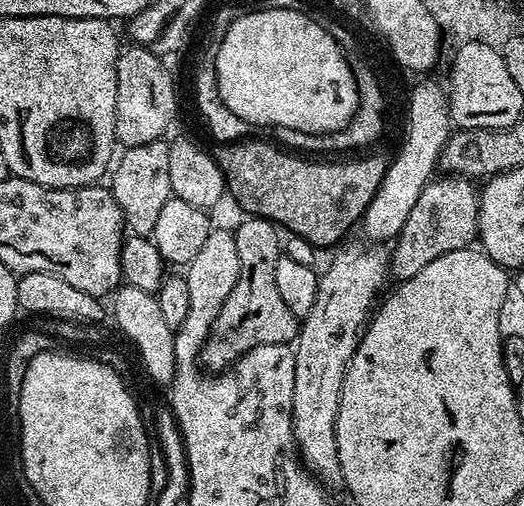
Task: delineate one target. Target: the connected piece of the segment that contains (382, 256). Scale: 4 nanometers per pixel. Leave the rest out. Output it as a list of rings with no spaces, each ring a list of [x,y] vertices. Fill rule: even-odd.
[[[382,243],[365,244],[354,245],[351,249],[339,248],[337,250],[339,253],[331,259],[330,266],[324,271],[321,270],[316,303],[312,303],[312,311],[308,311],[308,315],[301,318],[294,349],[296,384],[292,387],[292,427],[294,428],[296,453],[303,466],[309,469],[326,487],[334,484],[337,486],[342,480],[334,428],[338,414],[338,396],[342,393],[346,369],[350,365],[351,355],[362,342],[362,334],[366,332],[372,310],[379,300],[378,289],[384,288],[390,277],[391,250]]]

